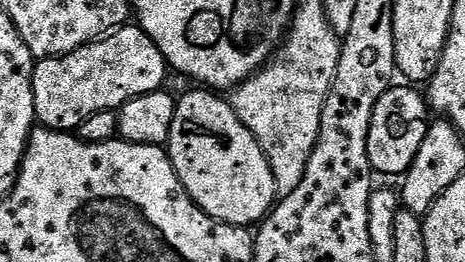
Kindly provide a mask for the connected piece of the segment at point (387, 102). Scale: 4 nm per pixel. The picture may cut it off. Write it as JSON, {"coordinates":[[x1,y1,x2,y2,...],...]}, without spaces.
{"coordinates":[[410,84,391,85,374,109,372,124,368,132,368,160,370,169,375,175,398,174,405,175,424,144,424,136,430,134,432,125,432,111,427,99,417,94,415,87]]}

